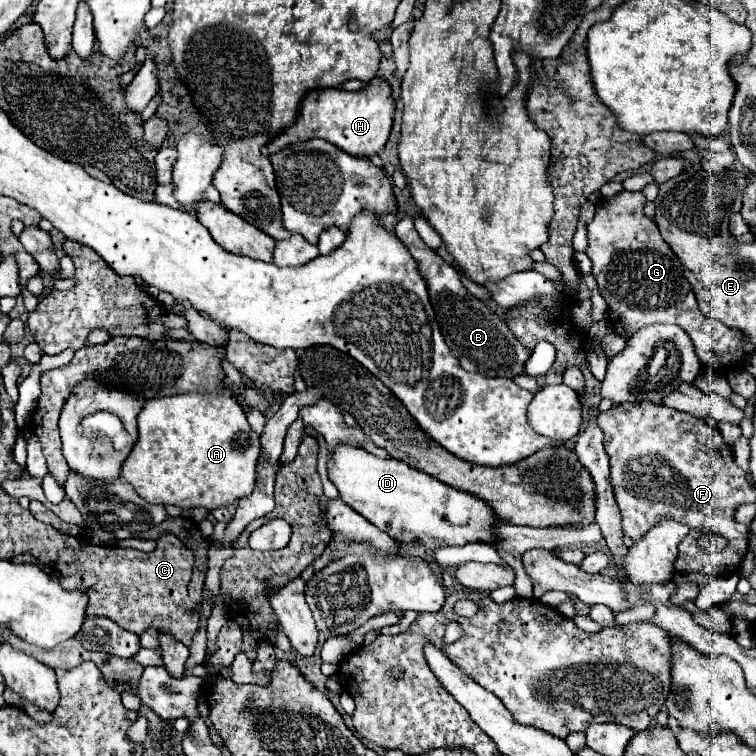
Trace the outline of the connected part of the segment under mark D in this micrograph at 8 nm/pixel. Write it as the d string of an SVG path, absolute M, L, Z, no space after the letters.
M338 446L328 462L328 476L348 506L396 542L420 542L428 550L436 546L464 546L468 542L498 542L496 530L500 520L488 502L448 486L396 458L382 460L364 448Z

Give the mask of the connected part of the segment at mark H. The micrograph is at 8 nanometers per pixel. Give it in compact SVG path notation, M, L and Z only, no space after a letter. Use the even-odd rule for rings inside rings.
M378 78L370 82L370 88L360 92L346 92L340 88L312 90L302 100L296 124L284 130L274 142L264 146L262 152L266 156L272 156L274 152L280 152L288 144L300 144L312 138L322 138L332 142L336 148L344 150L346 154L358 158L370 158L382 154L386 140L390 136L392 116L394 116L394 100L390 96L390 86Z

